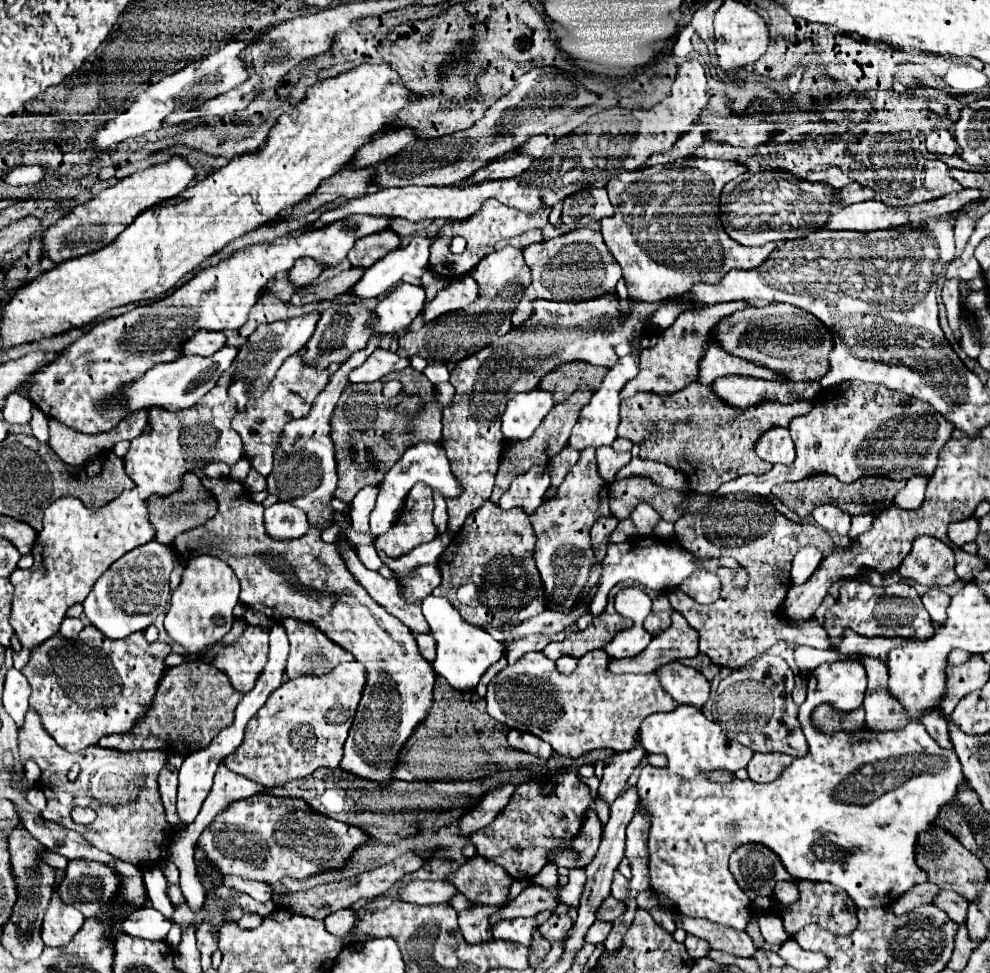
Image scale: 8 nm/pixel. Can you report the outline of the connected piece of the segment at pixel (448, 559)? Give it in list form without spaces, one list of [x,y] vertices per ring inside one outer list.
[[[487,501],[467,517],[461,531],[439,557],[443,583],[433,595],[445,597],[461,613],[463,621],[479,623],[479,627],[519,625],[545,611],[543,585],[539,583],[535,561],[531,561],[533,547],[535,535],[531,535],[529,517],[519,509],[503,511]]]

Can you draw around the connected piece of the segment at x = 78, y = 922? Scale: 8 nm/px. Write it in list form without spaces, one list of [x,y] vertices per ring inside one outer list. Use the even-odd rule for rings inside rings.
[[[53,889],[51,903],[45,911],[43,931],[41,931],[45,945],[63,947],[63,943],[69,943],[73,939],[73,935],[79,931],[79,927],[83,925],[83,919],[85,917],[75,907],[65,905],[61,901],[61,897],[57,895],[57,891]]]

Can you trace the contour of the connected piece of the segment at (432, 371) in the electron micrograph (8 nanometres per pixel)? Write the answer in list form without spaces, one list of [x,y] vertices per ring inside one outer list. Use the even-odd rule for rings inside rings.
[[[427,365],[427,369],[423,371],[425,377],[433,383],[433,385],[439,385],[439,383],[445,383],[449,381],[449,371],[445,365]]]

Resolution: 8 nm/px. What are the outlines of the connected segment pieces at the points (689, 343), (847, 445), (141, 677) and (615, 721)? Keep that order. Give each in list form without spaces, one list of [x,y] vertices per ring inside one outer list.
[[[717,303],[705,309],[693,309],[693,311],[685,311],[669,329],[665,329],[663,333],[657,335],[657,345],[643,349],[641,353],[641,371],[635,379],[631,379],[623,391],[621,391],[621,399],[633,397],[635,393],[655,393],[655,395],[673,395],[681,389],[687,387],[687,383],[695,383],[699,379],[699,361],[703,359],[703,353],[707,351],[707,341],[705,337],[709,335],[709,331],[727,315],[735,313],[737,309],[745,309],[745,303]]]
[[[845,381],[841,385],[821,389],[819,395],[813,399],[813,409],[803,415],[795,417],[789,425],[791,439],[797,449],[797,459],[791,465],[773,465],[769,473],[763,475],[743,475],[739,479],[733,479],[731,483],[723,483],[719,489],[719,495],[723,493],[737,493],[737,491],[749,491],[755,495],[771,495],[771,489],[785,481],[801,481],[811,475],[835,475],[843,483],[853,483],[861,477],[887,477],[887,479],[909,479],[915,473],[933,473],[937,467],[937,453],[947,443],[953,431],[953,423],[949,423],[943,415],[939,415],[931,405],[927,403],[905,403],[907,395],[899,391],[891,391],[885,385],[879,383],[861,383],[861,381]]]
[[[85,627],[79,637],[65,639],[63,635],[53,635],[47,639],[47,643],[41,643],[31,651],[29,663],[21,669],[21,673],[27,677],[33,693],[29,699],[29,707],[41,717],[41,723],[45,731],[67,751],[81,751],[89,745],[95,745],[101,737],[111,733],[127,733],[135,727],[135,721],[139,721],[147,709],[153,703],[155,691],[159,681],[163,679],[165,671],[169,669],[165,665],[165,657],[171,653],[171,645],[163,641],[149,643],[143,633],[129,635],[127,639],[107,639],[99,629]]]
[[[599,649],[583,655],[577,663],[577,669],[571,675],[565,675],[557,671],[555,663],[547,659],[543,653],[527,653],[523,655],[513,667],[505,667],[487,687],[487,713],[497,719],[499,723],[521,729],[527,733],[537,735],[539,739],[551,743],[557,755],[563,757],[581,757],[583,753],[589,753],[593,749],[611,747],[613,751],[627,751],[631,743],[635,743],[635,731],[639,729],[641,721],[653,713],[667,713],[675,711],[677,703],[675,699],[665,691],[657,679],[655,673],[647,675],[613,675],[607,669],[609,655]]]

